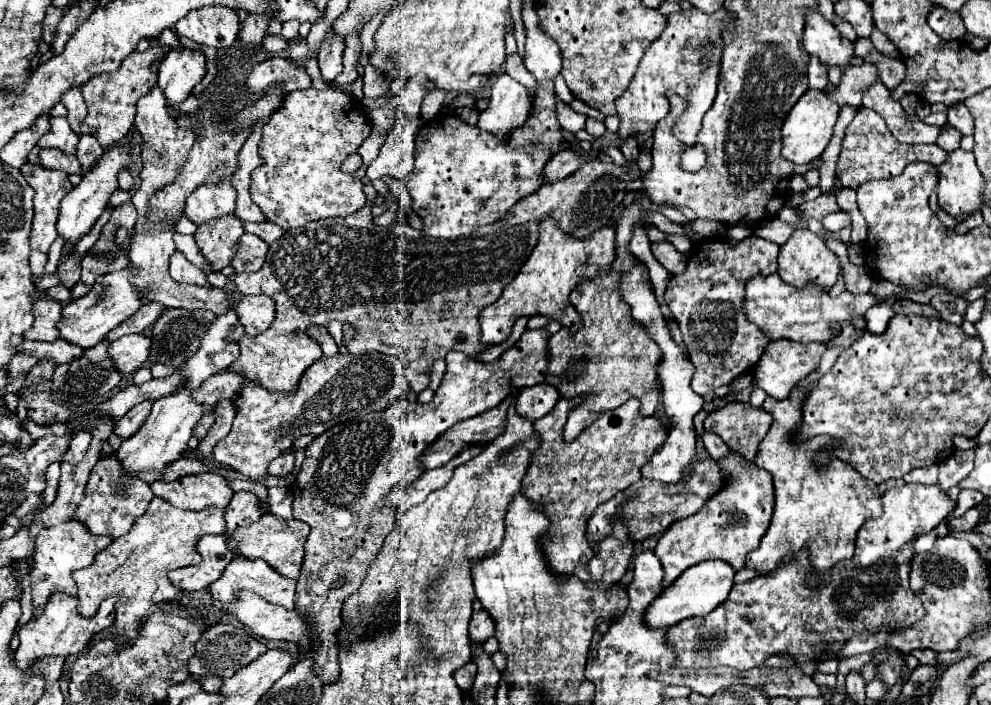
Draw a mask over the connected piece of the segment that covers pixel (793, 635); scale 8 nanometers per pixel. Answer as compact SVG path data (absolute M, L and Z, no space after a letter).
M905 483L903 487L891 487L881 495L881 501L883 515L865 521L857 533L855 557L851 561L843 561L843 565L835 565L831 577L821 577L821 585L817 589L805 585L803 577L811 573L811 567L807 565L807 557L797 553L789 565L781 565L775 569L775 573L755 577L743 585L735 585L727 601L723 601L723 605L719 605L709 615L689 617L683 619L683 623L671 627L671 641L675 641L675 651L679 653L675 667L727 665L739 671L747 671L751 667L759 667L769 655L777 653L805 655L813 661L837 659L841 645L859 631L887 625L907 627L917 621L917 617L923 617L923 605L909 589L909 569L913 557L911 545L915 537L933 531L955 509L955 503L945 491L941 491L939 483Z

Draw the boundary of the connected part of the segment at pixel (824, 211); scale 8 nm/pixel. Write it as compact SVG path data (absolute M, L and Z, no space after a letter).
M835 185L829 193L823 193L823 195L817 197L815 201L807 201L807 203L799 205L799 211L803 213L803 219L813 217L813 219L821 221L825 215L841 211L841 209L837 207L837 195L839 195L839 187Z

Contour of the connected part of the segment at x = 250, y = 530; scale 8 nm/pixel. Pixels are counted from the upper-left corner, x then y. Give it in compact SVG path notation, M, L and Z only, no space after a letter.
M265 511L259 523L249 525L247 529L239 529L231 543L237 543L239 553L249 559L265 559L271 567L279 569L285 577L297 579L301 575L301 567L305 561L305 541L307 541L309 525L297 519L279 519L271 511Z

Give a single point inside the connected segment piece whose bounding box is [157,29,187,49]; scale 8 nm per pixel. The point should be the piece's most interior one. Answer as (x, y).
(168, 38)

